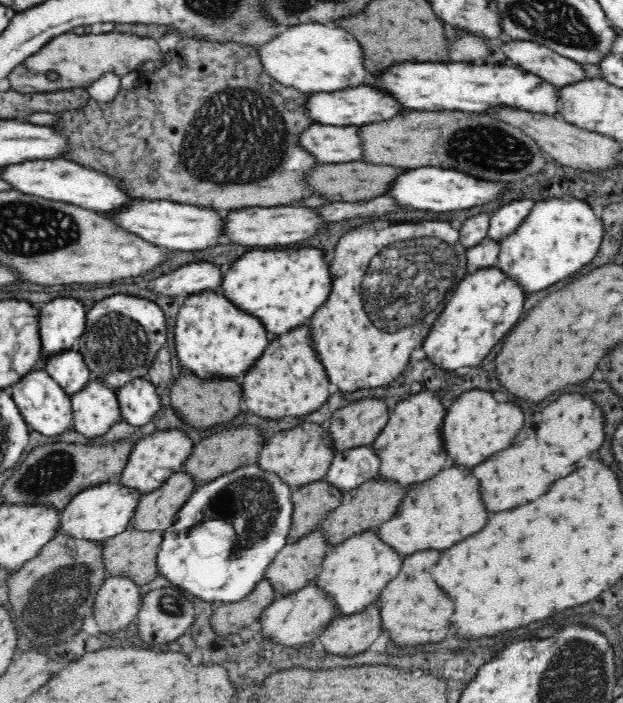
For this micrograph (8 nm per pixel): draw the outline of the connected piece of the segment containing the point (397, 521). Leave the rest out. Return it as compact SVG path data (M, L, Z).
M452 466L430 478L428 482L408 488L400 501L400 510L376 528L382 542L390 544L398 554L410 556L418 550L446 550L470 534L482 530L488 522L488 512L478 492L480 484L466 466Z

